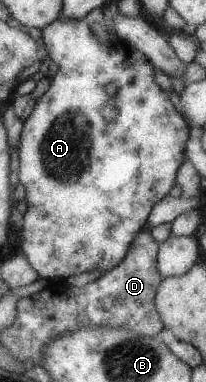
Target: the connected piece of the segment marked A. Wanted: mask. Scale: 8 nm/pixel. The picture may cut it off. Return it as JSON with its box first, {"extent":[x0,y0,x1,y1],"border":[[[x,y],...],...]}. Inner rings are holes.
{"extent":[18,19,189,280],"border":[[[55,19],[40,30],[42,35],[42,43],[47,50],[48,62],[57,65],[57,71],[50,80],[49,88],[35,100],[33,111],[25,121],[22,121],[21,139],[18,147],[18,183],[21,183],[25,188],[25,202],[27,209],[22,217],[22,228],[20,229],[20,252],[23,253],[25,259],[29,261],[31,268],[35,269],[38,277],[52,280],[63,280],[70,275],[77,275],[85,271],[99,271],[109,273],[111,269],[115,269],[127,253],[133,237],[141,232],[146,227],[149,211],[153,209],[153,205],[157,201],[161,201],[165,197],[171,187],[176,185],[176,173],[179,165],[185,161],[185,142],[188,138],[189,128],[187,123],[171,105],[167,92],[155,83],[155,72],[153,65],[149,59],[137,51],[135,47],[126,44],[120,40],[118,36],[114,42],[103,45],[93,31],[89,29],[86,19]],[[109,83],[115,83],[116,90],[114,94],[108,95],[105,87]],[[112,105],[115,111],[115,117],[111,120],[106,120],[101,112],[104,106]]]}

